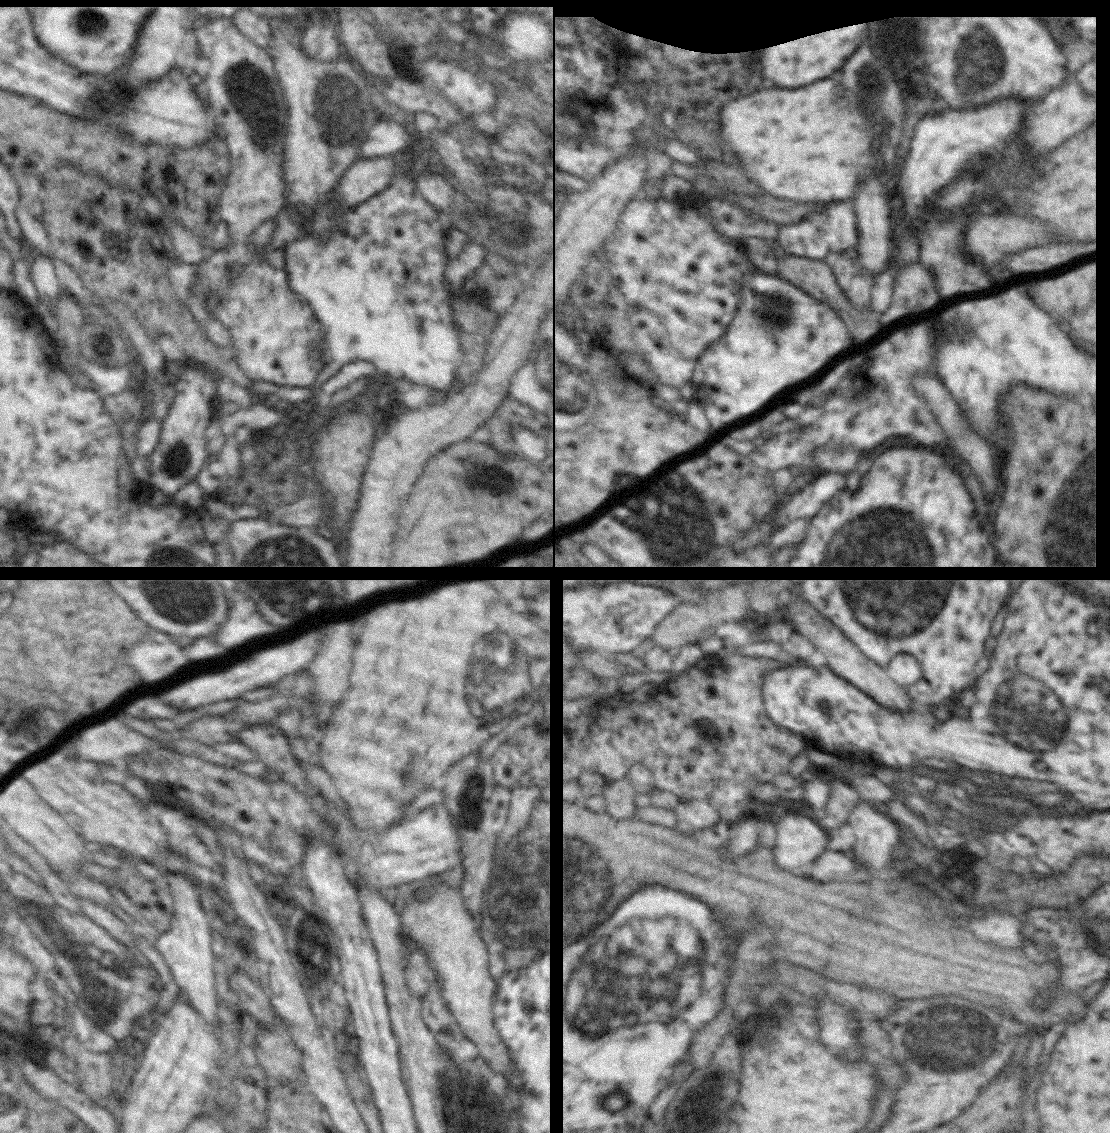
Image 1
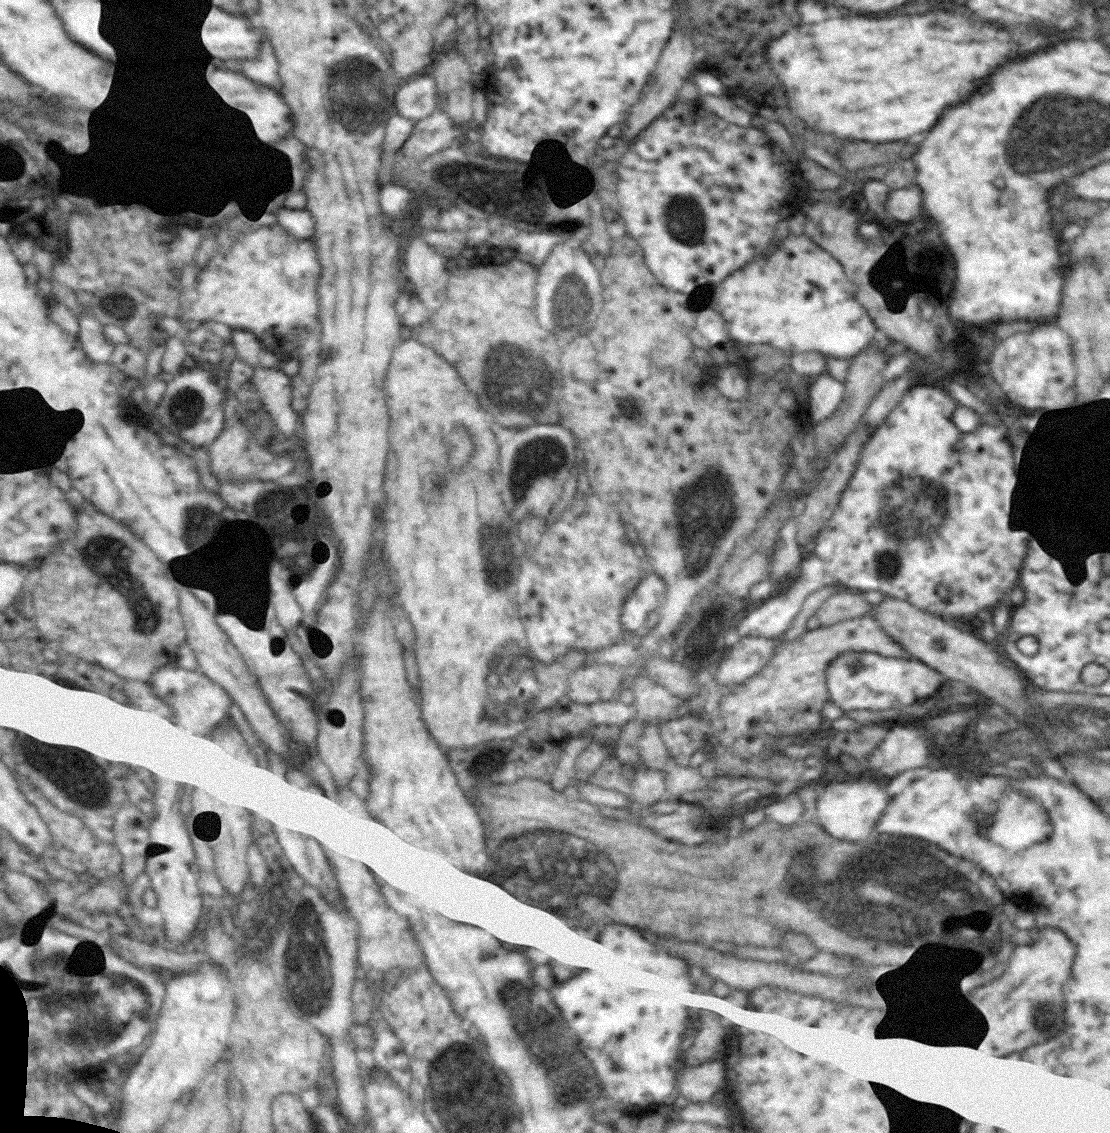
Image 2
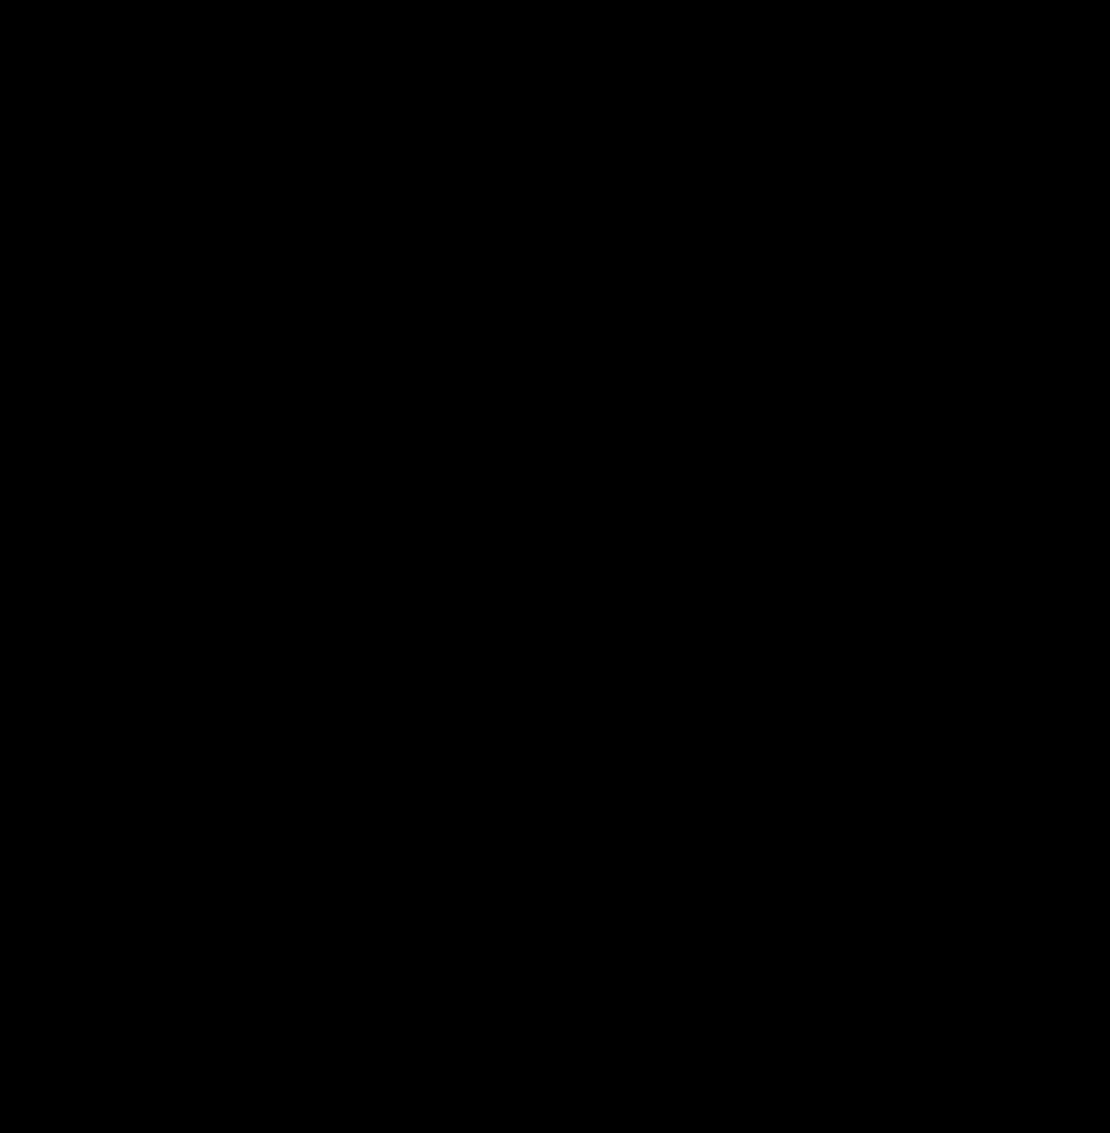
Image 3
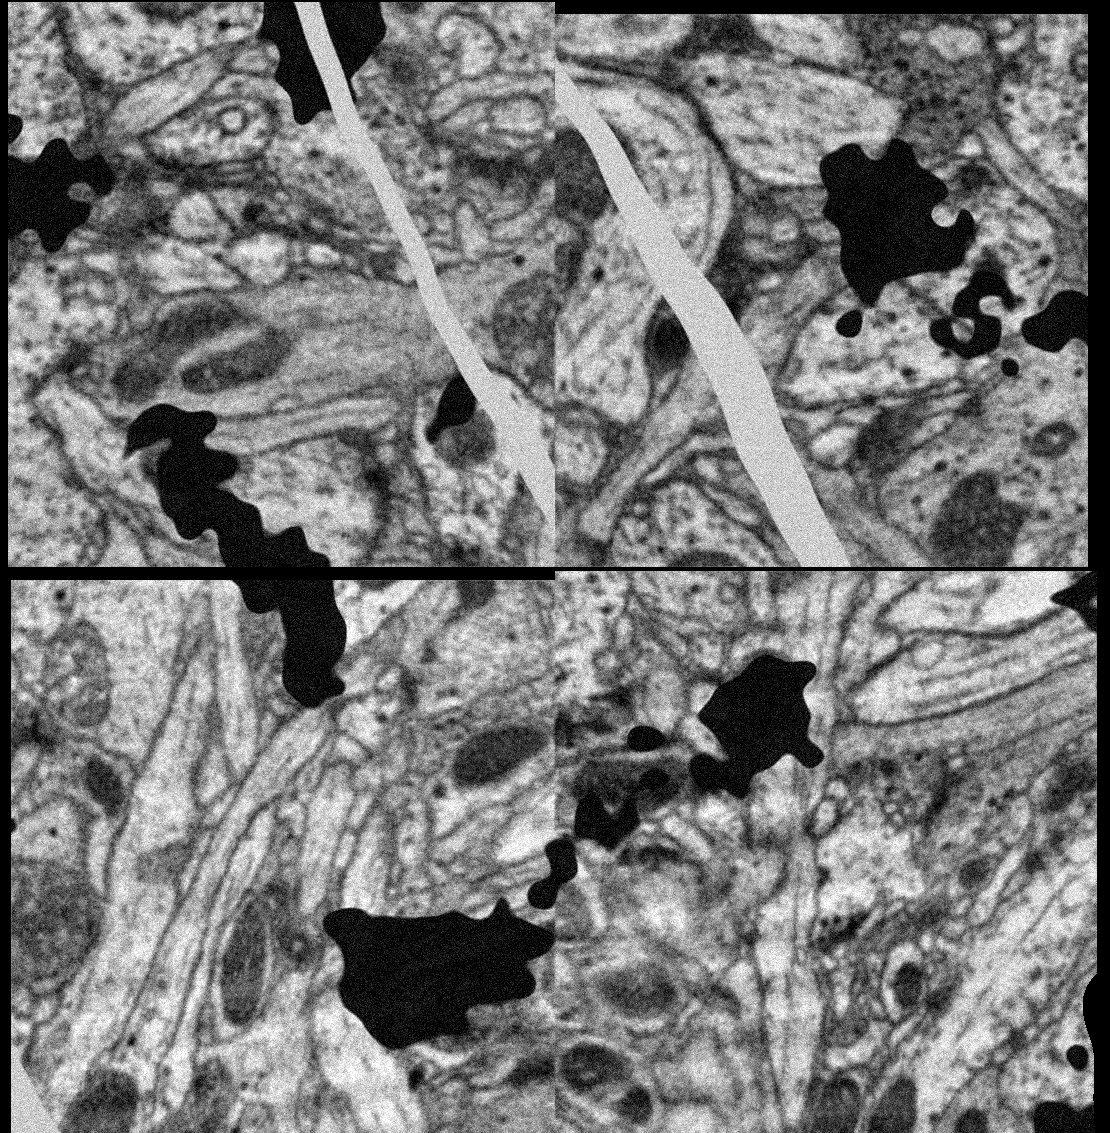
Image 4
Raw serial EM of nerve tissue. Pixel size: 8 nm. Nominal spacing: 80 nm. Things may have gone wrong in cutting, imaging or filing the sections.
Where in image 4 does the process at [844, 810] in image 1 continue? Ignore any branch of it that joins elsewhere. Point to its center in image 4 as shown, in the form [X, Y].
[232, 202]

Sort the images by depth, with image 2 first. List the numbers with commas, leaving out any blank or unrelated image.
2, 4, 1

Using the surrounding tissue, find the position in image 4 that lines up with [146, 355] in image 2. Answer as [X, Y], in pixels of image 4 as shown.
[943, 928]

